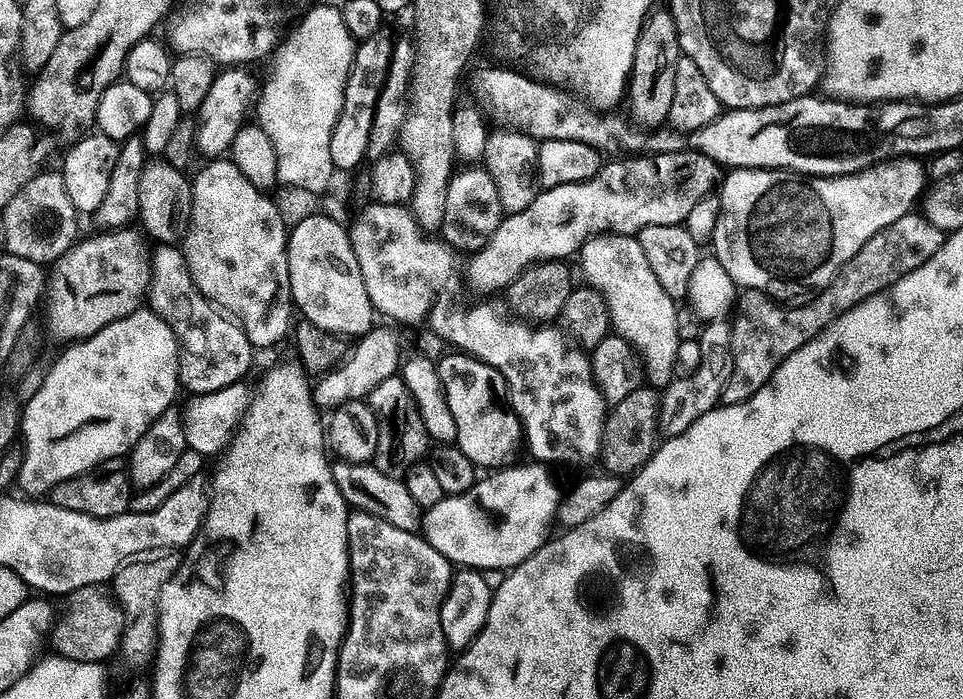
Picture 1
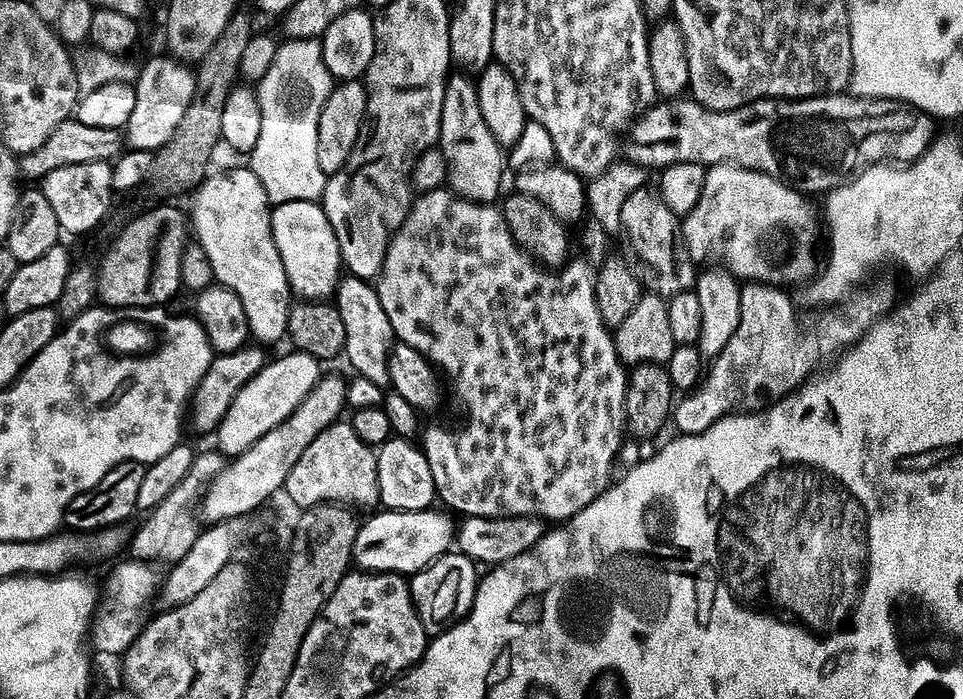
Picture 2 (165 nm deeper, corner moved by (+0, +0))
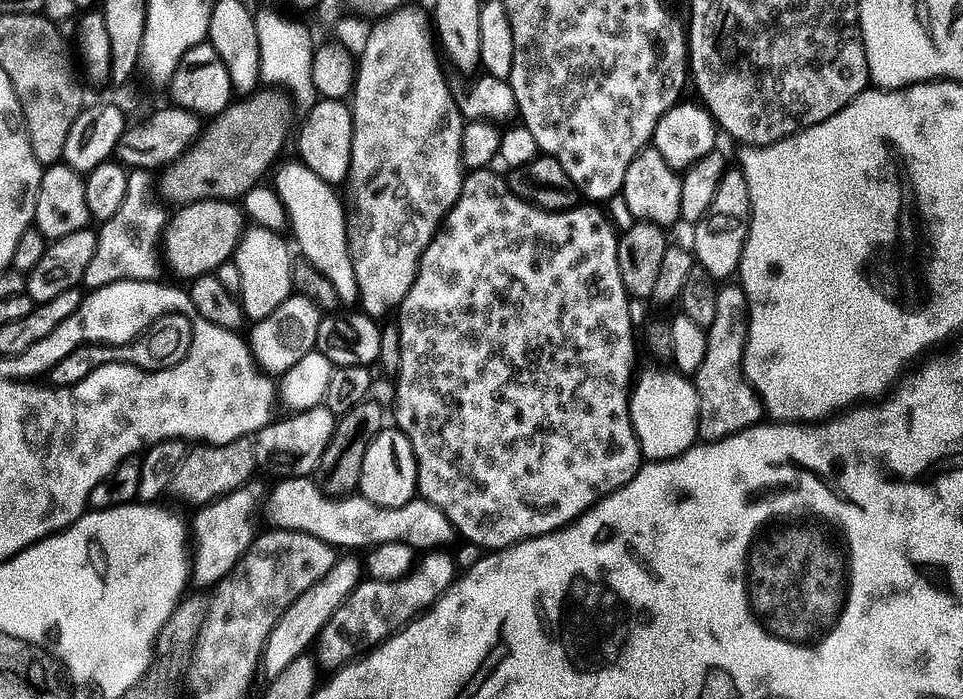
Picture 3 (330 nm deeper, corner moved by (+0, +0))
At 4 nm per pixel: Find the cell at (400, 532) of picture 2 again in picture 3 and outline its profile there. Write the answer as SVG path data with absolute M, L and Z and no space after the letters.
M355 555L345 556L348 556L345 560L344 557L337 559L334 570L330 570L330 574L326 574L326 578L322 578L322 582L318 582L310 590L306 590L306 594L302 594L302 598L298 598L298 602L294 602L294 606L290 606L290 610L286 610L286 614L278 622L274 634L270 636L267 650L264 652L262 668L265 673L269 672L269 677L278 676L287 668L293 667L297 663L295 660L311 644L313 647L319 641L320 633L323 632L327 624L332 623L336 611L342 607L344 601L362 582L362 577L366 572L365 565L363 563L360 565L352 557Z

